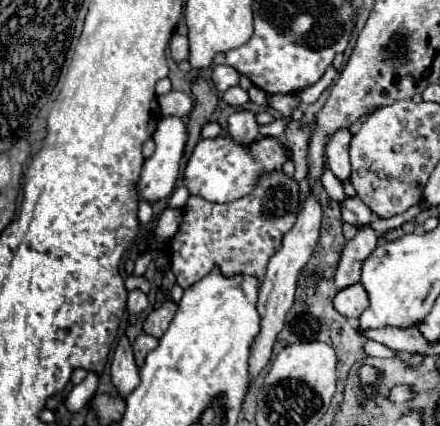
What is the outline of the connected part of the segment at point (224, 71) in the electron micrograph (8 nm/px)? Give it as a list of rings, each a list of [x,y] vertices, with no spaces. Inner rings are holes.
[[[215,65],[211,79],[213,79],[217,91],[221,91],[221,93],[227,91],[229,87],[239,85],[239,73],[233,67],[227,67],[227,65]]]

